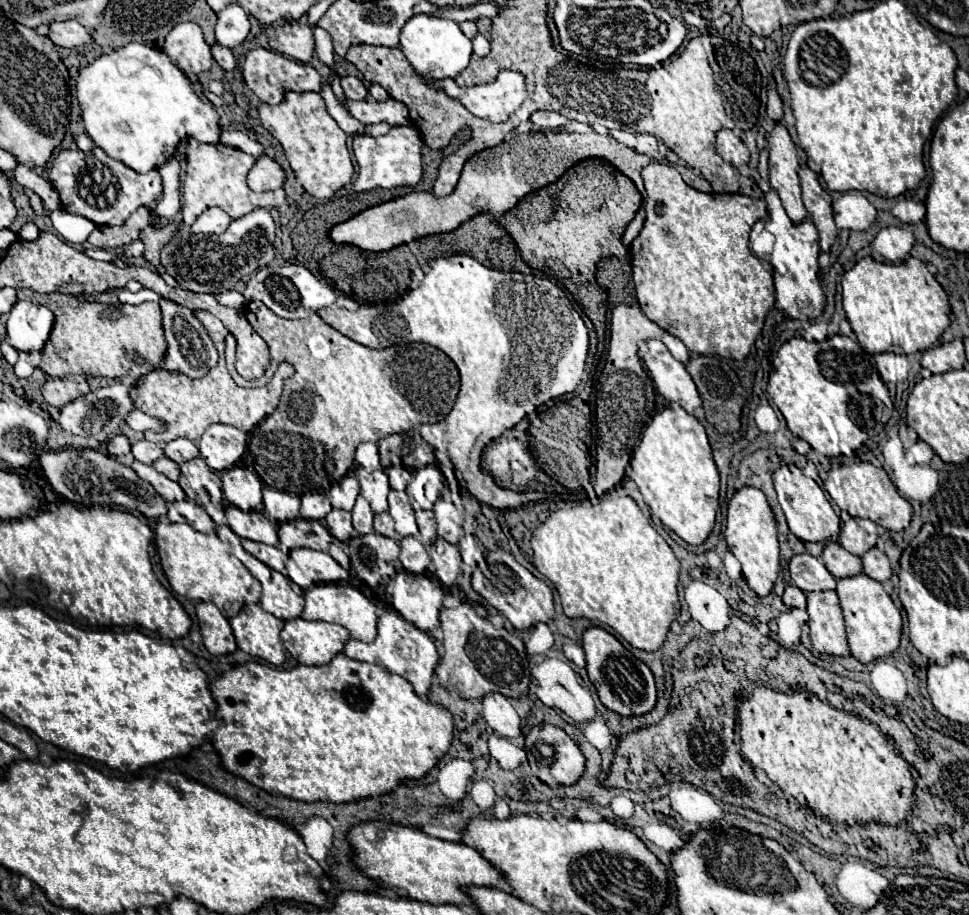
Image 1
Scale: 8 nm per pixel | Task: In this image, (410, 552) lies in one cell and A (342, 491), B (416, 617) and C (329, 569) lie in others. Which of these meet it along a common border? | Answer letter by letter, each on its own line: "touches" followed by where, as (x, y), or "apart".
A: apart
B: touches (414, 572)
C: apart

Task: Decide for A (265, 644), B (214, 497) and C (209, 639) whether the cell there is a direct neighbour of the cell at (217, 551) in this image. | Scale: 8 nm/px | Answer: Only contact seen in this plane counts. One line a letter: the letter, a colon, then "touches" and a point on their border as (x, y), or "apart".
A: touches (241, 608)
B: apart
C: touches (215, 605)

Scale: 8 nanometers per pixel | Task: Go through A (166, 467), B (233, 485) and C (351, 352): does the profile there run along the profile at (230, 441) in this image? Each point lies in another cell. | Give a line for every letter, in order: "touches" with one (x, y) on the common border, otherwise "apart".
A: apart
B: touches (229, 468)
C: touches (247, 442)

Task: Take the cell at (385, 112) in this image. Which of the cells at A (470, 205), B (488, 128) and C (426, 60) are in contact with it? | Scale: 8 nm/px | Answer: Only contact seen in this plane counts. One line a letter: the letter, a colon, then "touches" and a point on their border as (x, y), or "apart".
A: apart
B: touches (405, 107)
C: apart

